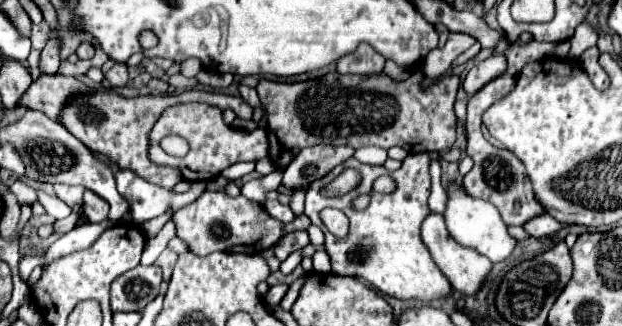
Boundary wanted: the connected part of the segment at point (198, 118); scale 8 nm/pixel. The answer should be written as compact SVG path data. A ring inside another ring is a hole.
M187 103L187 105L173 105L163 111L159 121L155 123L153 131L149 133L149 139L153 147L149 149L149 157L155 163L169 163L171 167L179 167L183 177L187 179L187 169L201 181L209 181L217 177L223 169L237 163L237 161L257 161L268 155L269 141L265 129L253 129L253 131L239 131L235 127L229 127L223 117L221 109L205 103ZM167 135L179 135L189 143L189 153L183 159L167 155L159 141Z

